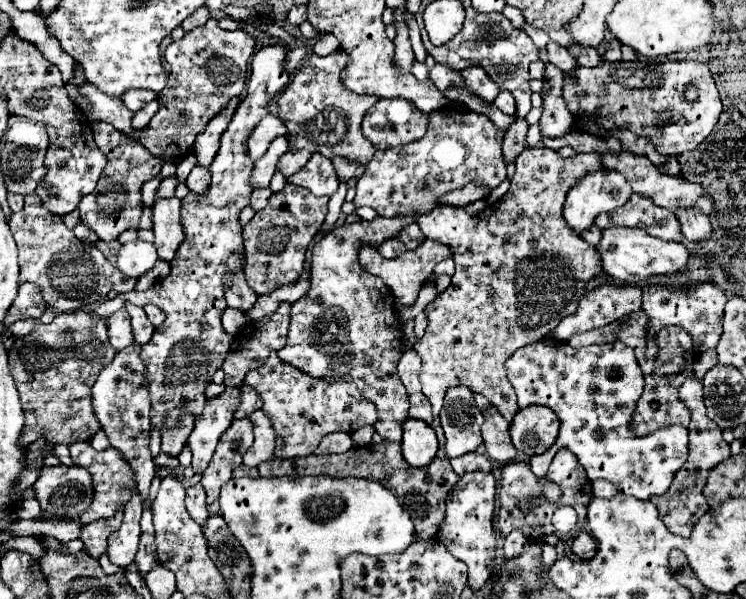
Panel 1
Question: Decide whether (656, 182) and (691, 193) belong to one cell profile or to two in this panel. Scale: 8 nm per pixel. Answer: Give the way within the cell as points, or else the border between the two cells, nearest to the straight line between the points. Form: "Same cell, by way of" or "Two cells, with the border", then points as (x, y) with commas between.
Same cell, by way of (674, 186)

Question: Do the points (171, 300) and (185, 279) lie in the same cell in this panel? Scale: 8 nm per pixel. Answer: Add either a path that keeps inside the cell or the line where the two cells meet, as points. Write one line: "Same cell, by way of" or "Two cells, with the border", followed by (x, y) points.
Same cell, by way of (176, 290)

